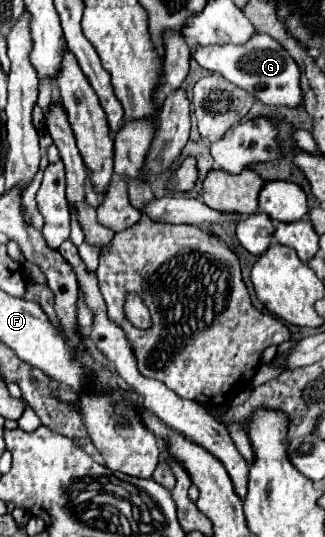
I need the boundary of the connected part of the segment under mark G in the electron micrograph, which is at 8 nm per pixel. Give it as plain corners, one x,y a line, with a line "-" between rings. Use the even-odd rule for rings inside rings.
256,33
256,39
248,41
244,47
198,47
196,61
210,71
222,73
230,83
244,87
254,99
272,107
302,107
304,93
300,87
300,69
288,51
276,43
270,35

